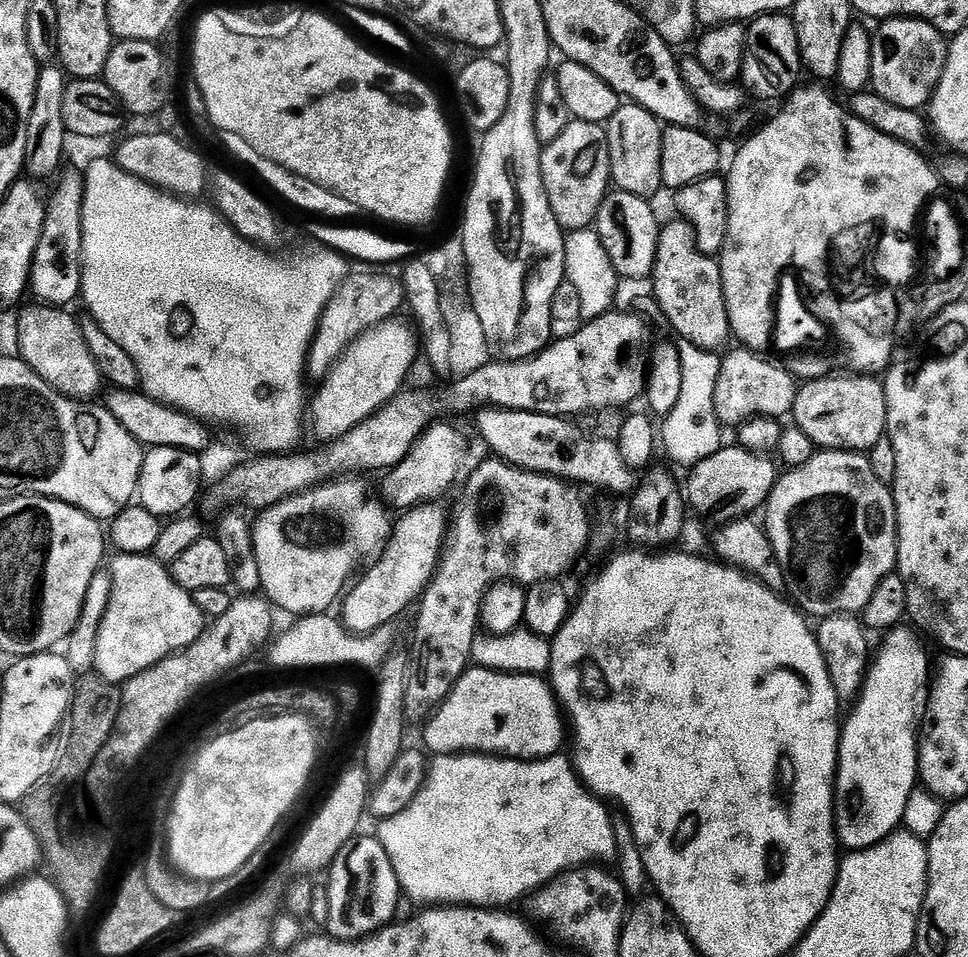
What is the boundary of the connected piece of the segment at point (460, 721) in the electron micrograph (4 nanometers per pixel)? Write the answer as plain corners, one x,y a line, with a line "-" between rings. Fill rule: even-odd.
472,666
461,675
443,704
446,705
446,718
434,722
434,754
491,754
510,760
544,760
563,749
560,747
564,744
564,732
566,736
566,720
549,681
540,676
492,672
489,668

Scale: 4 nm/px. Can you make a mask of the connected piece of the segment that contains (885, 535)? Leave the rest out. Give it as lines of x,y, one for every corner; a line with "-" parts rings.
843,450
817,451
816,455
810,458
810,462
806,462
797,468
788,468
785,473
785,476
783,473
777,479
774,490
768,496
766,511
763,513
765,516
764,518
762,517
762,524
768,533
769,542
772,543
774,560
778,565
779,571
782,573
783,583
788,583
789,593
787,592
787,595
809,617
816,616
815,618
823,618
825,616
833,616
834,614
842,614
843,612
849,614
863,613
866,602
870,602
870,594
874,594
874,590
878,590
878,582
882,582
882,578
893,575
894,569
897,567
896,503
892,497
891,487
883,484
878,478
878,474
874,474
874,466
867,455

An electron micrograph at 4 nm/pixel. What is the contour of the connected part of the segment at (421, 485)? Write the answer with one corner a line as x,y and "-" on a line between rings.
448,424
432,425
421,433
415,447
407,458
391,469
388,482
390,498
398,506
411,509
421,503
436,501
446,493
458,480
469,471
475,463
471,450
468,448
465,436

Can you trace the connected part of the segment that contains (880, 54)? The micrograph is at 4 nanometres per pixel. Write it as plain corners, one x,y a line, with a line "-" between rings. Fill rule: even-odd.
897,18
885,20
877,28
872,36
871,91
886,102
894,102
894,106
923,109
940,85
948,64
949,41
927,20

